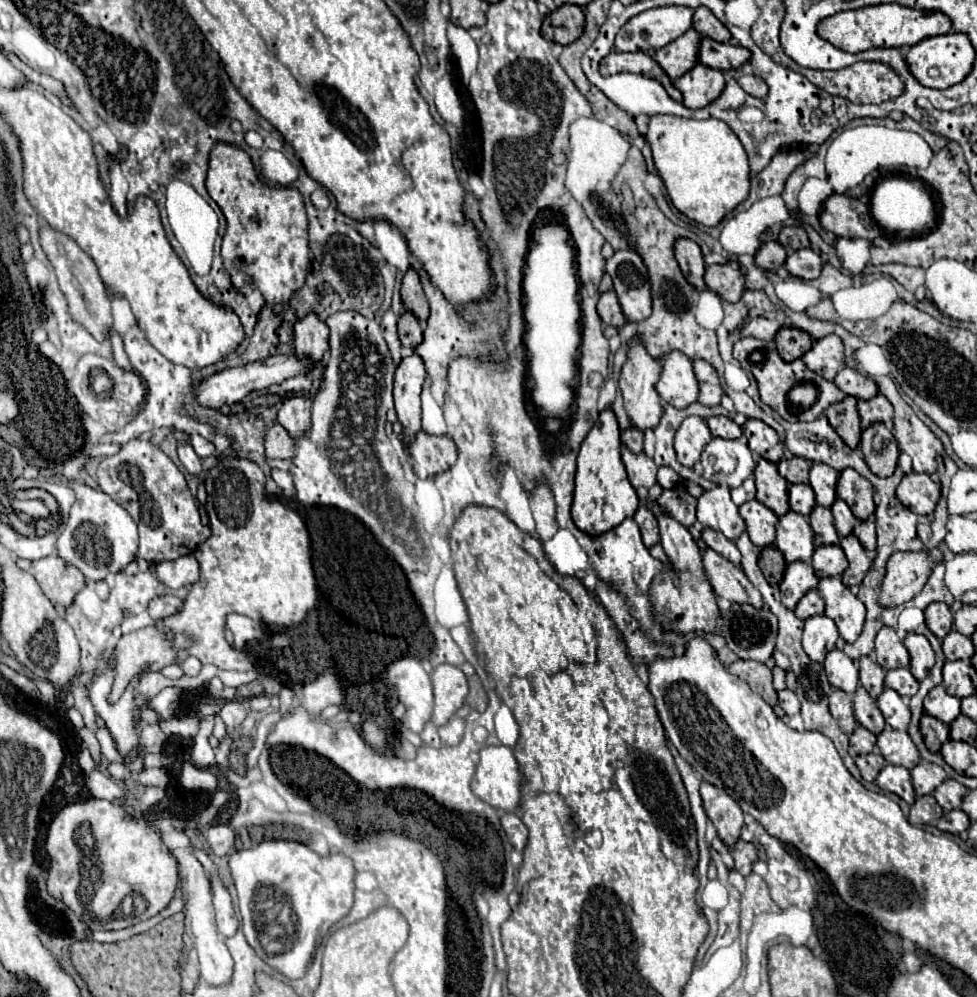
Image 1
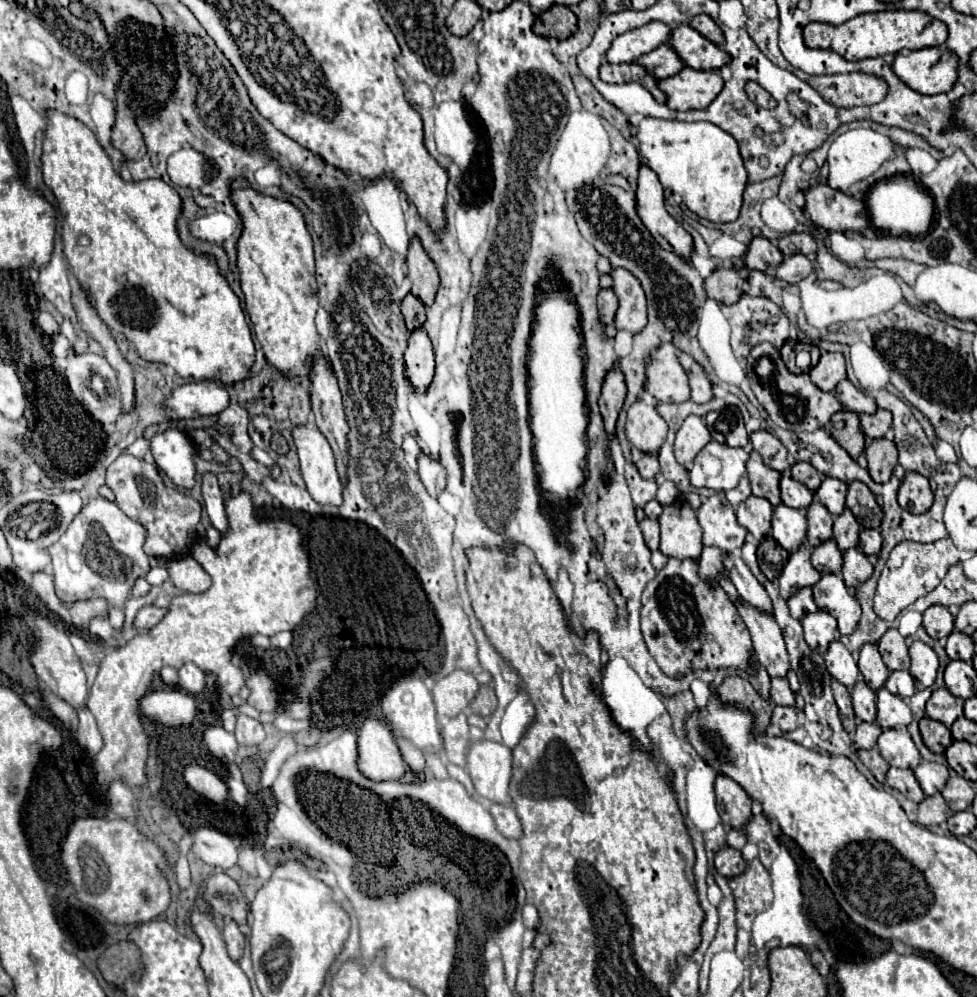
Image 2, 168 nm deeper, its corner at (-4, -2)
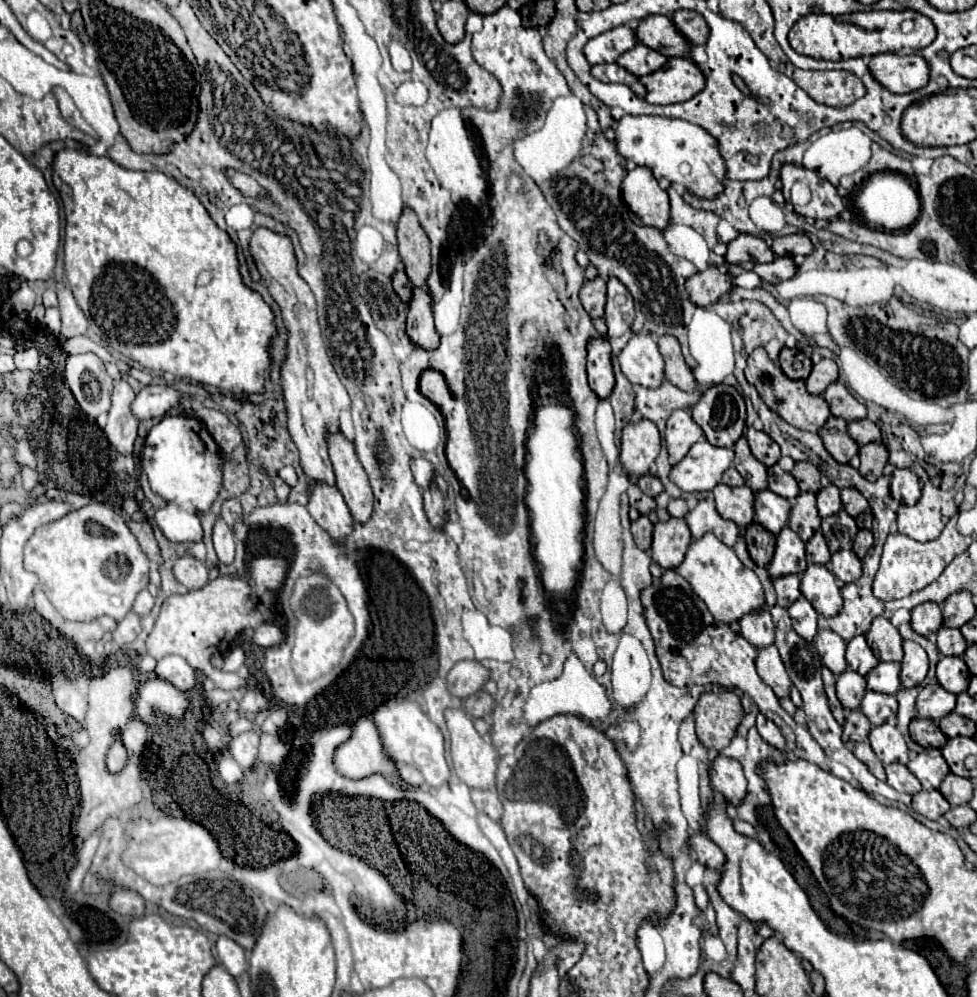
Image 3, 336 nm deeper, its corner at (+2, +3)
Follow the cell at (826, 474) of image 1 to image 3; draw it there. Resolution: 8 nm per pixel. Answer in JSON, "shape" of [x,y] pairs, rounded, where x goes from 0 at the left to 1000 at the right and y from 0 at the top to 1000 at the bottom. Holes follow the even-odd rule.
{"shape":[[[847,484],[839,494],[837,494],[837,515],[839,519],[847,519],[854,517],[862,511],[860,505],[860,490],[854,488],[852,484]]]}

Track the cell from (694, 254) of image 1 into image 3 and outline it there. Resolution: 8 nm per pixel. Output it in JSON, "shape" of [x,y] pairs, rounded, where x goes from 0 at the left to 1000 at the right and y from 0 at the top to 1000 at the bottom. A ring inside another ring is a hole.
{"shape":[[[651,168],[641,174],[637,198],[657,226],[680,230],[686,224],[684,194],[676,190],[663,168]]]}

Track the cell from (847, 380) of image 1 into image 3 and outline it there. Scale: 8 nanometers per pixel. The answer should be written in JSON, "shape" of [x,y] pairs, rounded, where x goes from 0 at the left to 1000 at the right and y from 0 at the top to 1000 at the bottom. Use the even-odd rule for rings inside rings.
{"shape":[[[860,382],[852,384],[845,392],[843,392],[843,400],[850,406],[850,412],[854,418],[862,418],[866,424],[878,422],[886,418],[886,408],[882,404],[878,404],[872,394],[868,392],[868,388]]]}

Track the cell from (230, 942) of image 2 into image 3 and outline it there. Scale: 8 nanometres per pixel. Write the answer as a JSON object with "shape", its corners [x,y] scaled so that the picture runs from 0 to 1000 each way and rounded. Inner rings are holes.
{"shape":[[[229,938],[223,940],[221,952],[223,952],[223,962],[229,968],[229,972],[240,982],[244,982],[252,974],[252,956],[250,956],[250,952],[244,946],[240,946],[237,942],[229,940]]]}

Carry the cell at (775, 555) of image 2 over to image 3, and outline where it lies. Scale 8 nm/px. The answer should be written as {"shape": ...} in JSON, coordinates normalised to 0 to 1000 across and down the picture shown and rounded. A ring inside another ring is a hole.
{"shape":[[[768,525],[762,531],[762,539],[764,539],[764,549],[766,549],[770,563],[776,569],[786,569],[792,557],[794,539],[788,533],[784,533],[778,525]]]}

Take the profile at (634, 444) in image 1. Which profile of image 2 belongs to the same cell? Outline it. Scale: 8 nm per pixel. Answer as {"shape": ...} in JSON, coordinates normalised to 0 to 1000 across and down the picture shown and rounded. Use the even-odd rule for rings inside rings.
{"shape":[[[655,453],[655,455],[651,455],[649,461],[651,461],[655,477],[659,477],[659,479],[669,479],[671,477],[671,473],[673,473],[673,459],[669,455]]]}

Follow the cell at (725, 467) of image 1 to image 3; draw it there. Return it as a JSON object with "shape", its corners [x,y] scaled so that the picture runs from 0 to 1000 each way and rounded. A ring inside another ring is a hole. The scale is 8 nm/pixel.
{"shape":[[[716,440],[706,448],[702,458],[688,468],[686,482],[704,494],[729,492],[737,484],[739,474],[749,466],[749,460],[749,450],[731,448],[723,444],[723,440]]]}

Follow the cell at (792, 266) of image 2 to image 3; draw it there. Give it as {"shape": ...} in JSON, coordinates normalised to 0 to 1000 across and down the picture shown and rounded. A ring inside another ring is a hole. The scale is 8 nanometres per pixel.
{"shape":[[[794,258],[790,264],[782,264],[782,266],[772,266],[770,272],[786,282],[786,284],[798,284],[798,282],[805,282],[809,280],[813,274],[815,274],[815,266],[809,258]]]}

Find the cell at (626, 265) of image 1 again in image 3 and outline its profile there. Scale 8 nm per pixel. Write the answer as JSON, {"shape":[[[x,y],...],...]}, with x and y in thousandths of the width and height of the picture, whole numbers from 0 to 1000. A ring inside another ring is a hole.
{"shape":[[[622,280],[622,302],[620,302],[620,326],[622,338],[635,338],[645,332],[649,322],[649,300],[645,292],[631,280]]]}

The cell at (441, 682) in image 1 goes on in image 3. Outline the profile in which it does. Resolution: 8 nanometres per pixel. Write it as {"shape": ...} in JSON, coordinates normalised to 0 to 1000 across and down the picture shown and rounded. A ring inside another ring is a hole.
{"shape":[[[471,663],[459,675],[459,691],[463,697],[477,701],[491,693],[495,685],[502,681],[502,671],[497,671],[489,663]]]}

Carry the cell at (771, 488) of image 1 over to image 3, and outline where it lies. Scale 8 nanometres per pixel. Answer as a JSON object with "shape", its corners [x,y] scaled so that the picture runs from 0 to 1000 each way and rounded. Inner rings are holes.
{"shape":[[[757,438],[757,440],[753,442],[751,454],[753,454],[753,458],[751,458],[751,468],[753,468],[755,474],[762,478],[764,486],[766,486],[772,494],[784,490],[784,488],[786,488],[786,484],[784,484],[784,474],[786,474],[786,470],[784,470],[784,466],[780,466],[780,464],[770,456],[770,452],[768,452],[768,448],[766,448],[766,444],[764,444],[762,438]]]}

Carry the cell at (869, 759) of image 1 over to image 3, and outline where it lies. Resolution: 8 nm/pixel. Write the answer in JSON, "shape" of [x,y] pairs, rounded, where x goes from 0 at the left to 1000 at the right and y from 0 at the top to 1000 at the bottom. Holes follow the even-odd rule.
{"shape":[[[882,743],[882,745],[872,745],[872,751],[870,751],[882,765],[886,765],[888,767],[888,771],[890,771],[890,775],[895,777],[895,779],[899,779],[901,783],[907,783],[907,775],[905,775],[905,769],[903,769],[903,765],[901,765],[901,761],[895,757],[895,753],[893,753],[893,749],[890,749],[890,745],[888,743]]]}

